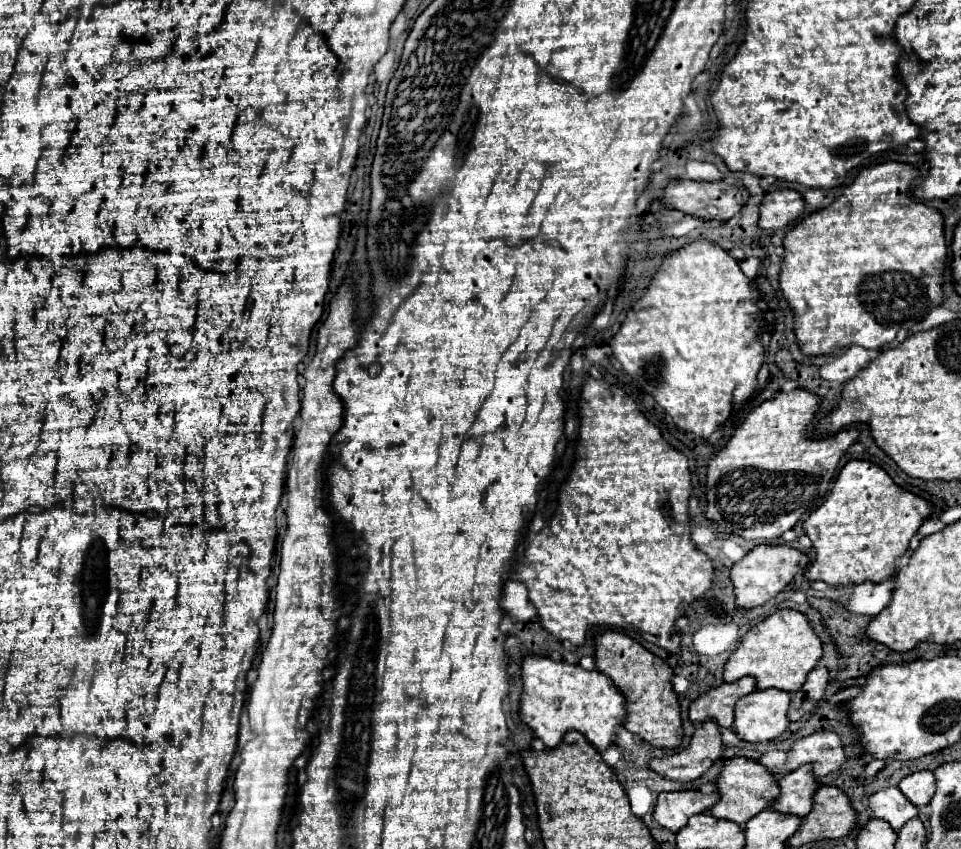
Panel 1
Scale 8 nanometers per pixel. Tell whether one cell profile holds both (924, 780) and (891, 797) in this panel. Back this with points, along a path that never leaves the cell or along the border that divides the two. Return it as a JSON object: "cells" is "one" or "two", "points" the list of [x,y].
{"cells":"two","points":[[897,787],[901,790],[901,793],[903,793],[903,795],[911,803],[913,803],[913,805],[915,805],[915,807],[919,808]]}

